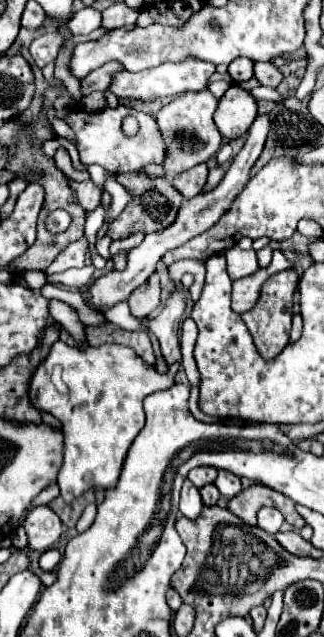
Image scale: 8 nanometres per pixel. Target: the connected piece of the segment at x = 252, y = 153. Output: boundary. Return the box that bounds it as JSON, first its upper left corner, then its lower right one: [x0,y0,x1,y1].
[86,114,270,312]

